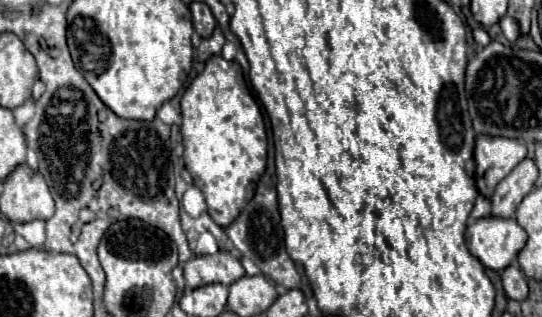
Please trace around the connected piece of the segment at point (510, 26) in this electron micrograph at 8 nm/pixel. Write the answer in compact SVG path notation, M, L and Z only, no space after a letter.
M504 16L502 20L500 20L500 28L502 28L502 32L504 32L504 36L510 40L510 42L516 42L522 34L520 34L520 24L518 24L518 20L514 20L514 18L510 18L510 16Z

